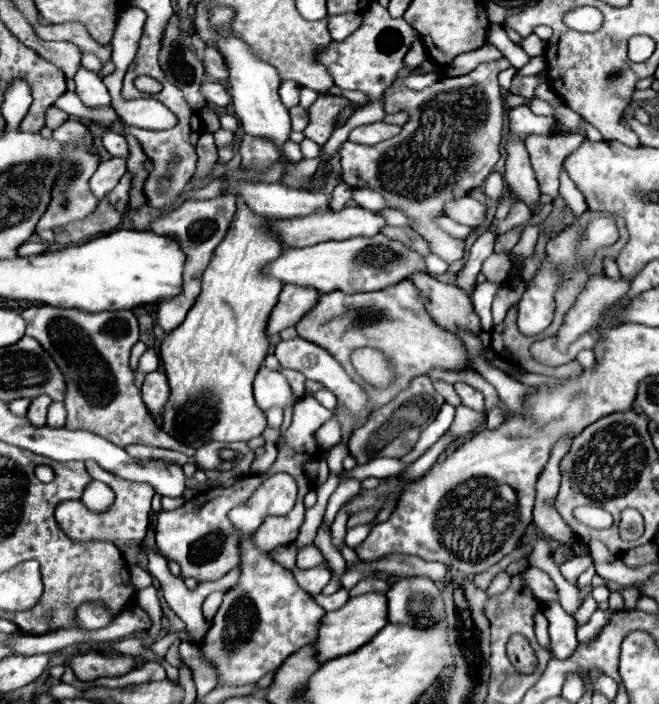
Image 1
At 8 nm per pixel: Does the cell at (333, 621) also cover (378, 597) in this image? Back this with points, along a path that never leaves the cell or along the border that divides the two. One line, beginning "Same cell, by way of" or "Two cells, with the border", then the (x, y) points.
Same cell, by way of (358, 617)

